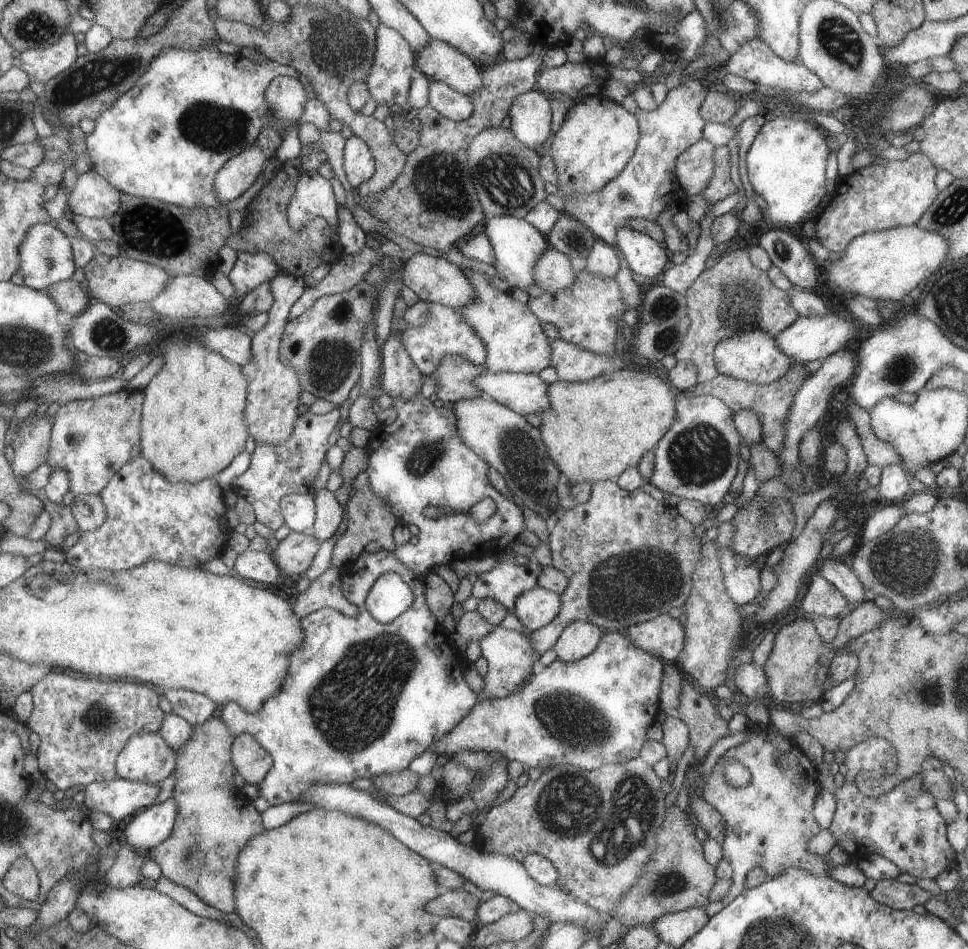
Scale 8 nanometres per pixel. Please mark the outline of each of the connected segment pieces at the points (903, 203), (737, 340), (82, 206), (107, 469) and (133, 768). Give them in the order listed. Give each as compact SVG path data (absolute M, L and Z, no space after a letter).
M918 152L905 161L880 159L841 178L833 188L831 204L816 219L817 239L829 252L842 252L861 234L915 225L939 195L934 184L938 171L929 156Z
M764 330L740 332L731 337L728 335L728 338L725 335L714 349L715 365L719 374L767 385L781 379L794 364L793 358L781 351L776 338Z
M90 170L77 178L76 186L67 198L67 204L74 215L109 219L121 208L121 193L96 170Z
M126 388L97 399L68 401L54 414L46 464L69 474L69 490L75 494L71 511L80 531L90 532L104 524L107 512L99 492L108 486L110 479L126 463L141 456L144 400L143 390Z
M160 732L134 735L121 752L116 771L119 779L160 785L175 772L177 752Z

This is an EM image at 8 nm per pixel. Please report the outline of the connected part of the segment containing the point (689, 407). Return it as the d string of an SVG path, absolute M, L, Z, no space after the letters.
M684 394L677 409L676 422L653 448L654 470L647 482L663 493L716 506L729 496L739 465L740 434L732 422L733 409L712 395L697 397L690 394Z

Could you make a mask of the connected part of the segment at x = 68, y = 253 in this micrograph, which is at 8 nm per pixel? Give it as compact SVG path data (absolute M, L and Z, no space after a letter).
M38 223L30 227L20 251L21 266L18 273L22 274L22 283L39 291L46 291L51 284L67 281L77 269L68 237L50 224Z

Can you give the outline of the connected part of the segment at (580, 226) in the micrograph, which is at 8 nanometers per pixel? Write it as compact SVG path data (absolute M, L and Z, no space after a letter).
M566 212L560 214L557 223L546 236L547 243L564 253L572 262L582 264L598 238L576 217Z

